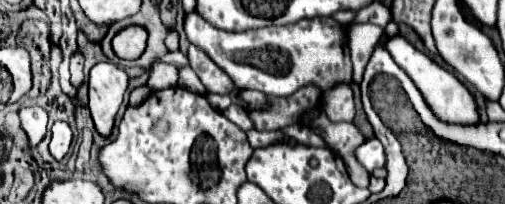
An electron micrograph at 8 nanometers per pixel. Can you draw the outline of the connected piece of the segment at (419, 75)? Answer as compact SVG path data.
M386 32L382 34L382 38L378 40L376 46L382 46L390 52L390 56L394 58L394 62L414 80L414 84L418 86L418 90L422 92L422 96L426 98L428 106L434 110L434 114L440 120L452 122L452 124L476 124L478 122L478 110L476 110L476 102L472 98L472 94L466 90L466 86L450 72L446 72L442 66L438 66L432 58L428 58L424 52L416 50L404 36L396 34L396 36L388 36Z

